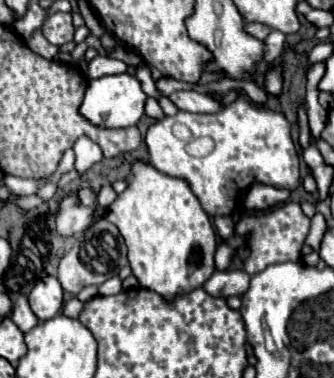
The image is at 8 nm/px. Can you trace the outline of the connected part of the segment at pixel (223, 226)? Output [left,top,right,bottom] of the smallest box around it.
[213,216,235,239]

